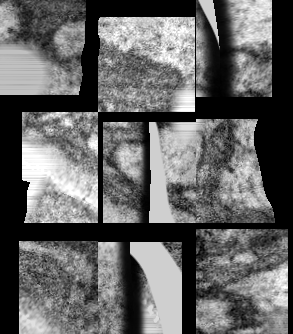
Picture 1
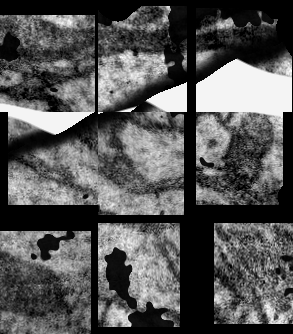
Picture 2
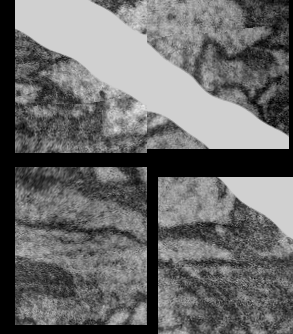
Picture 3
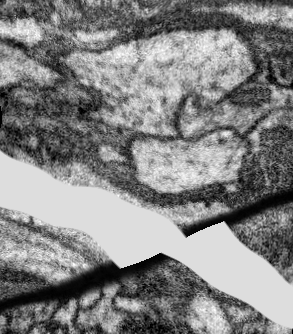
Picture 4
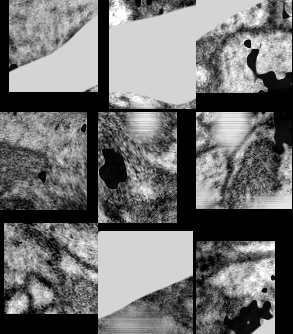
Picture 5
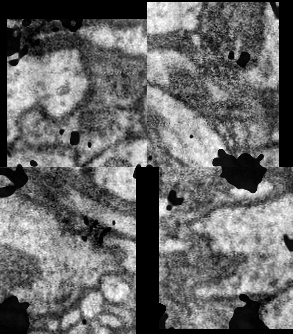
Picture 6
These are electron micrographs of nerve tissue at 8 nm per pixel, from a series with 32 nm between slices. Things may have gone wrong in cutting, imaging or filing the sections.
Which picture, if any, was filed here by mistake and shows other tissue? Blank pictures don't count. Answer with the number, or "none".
none

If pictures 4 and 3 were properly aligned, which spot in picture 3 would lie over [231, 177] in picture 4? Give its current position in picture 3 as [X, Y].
[220, 219]

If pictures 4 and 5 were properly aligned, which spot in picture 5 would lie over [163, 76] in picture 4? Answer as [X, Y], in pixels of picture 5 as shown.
[55, 18]

